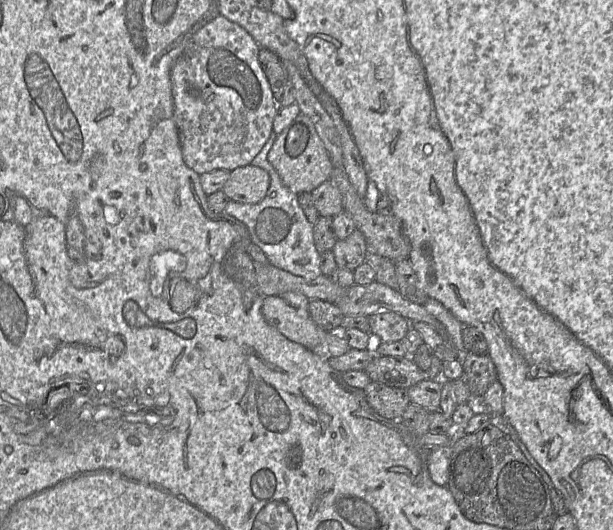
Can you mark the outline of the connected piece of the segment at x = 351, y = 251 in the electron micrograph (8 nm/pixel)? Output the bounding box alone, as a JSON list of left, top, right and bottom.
[332,231,367,270]

